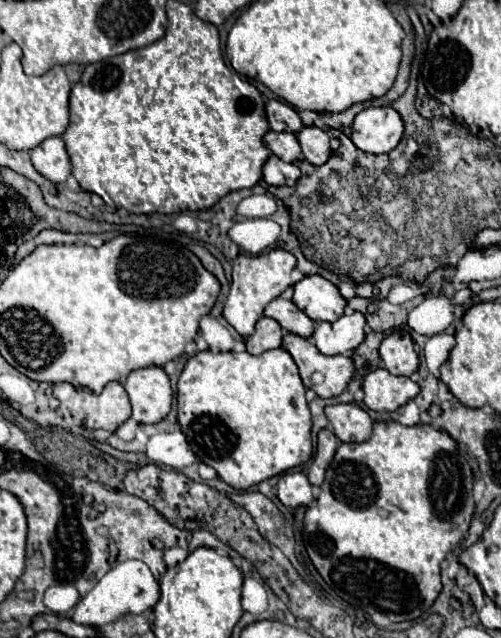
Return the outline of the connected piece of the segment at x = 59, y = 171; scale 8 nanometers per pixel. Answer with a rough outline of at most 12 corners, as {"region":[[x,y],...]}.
{"region":[[62,137],[34,147],[32,165],[54,183],[72,171]]}

